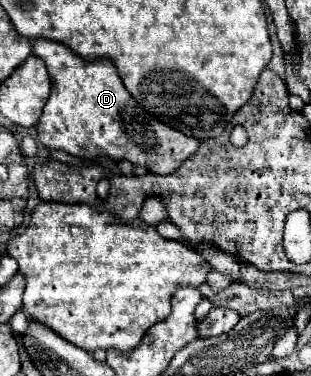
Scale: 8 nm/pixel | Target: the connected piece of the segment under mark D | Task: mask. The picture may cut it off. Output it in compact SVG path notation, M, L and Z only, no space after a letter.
M35 38L33 40L33 54L43 58L49 78L51 78L51 94L47 98L47 104L43 108L43 114L37 122L37 134L39 140L53 150L65 150L71 156L77 158L97 158L97 156L109 156L113 160L129 160L135 166L147 168L153 174L173 174L181 162L185 162L199 146L197 138L189 138L183 132L177 132L175 128L165 126L161 120L151 116L133 100L133 96L123 86L113 62L109 58L95 58L85 60L69 46L47 40L47 38Z

